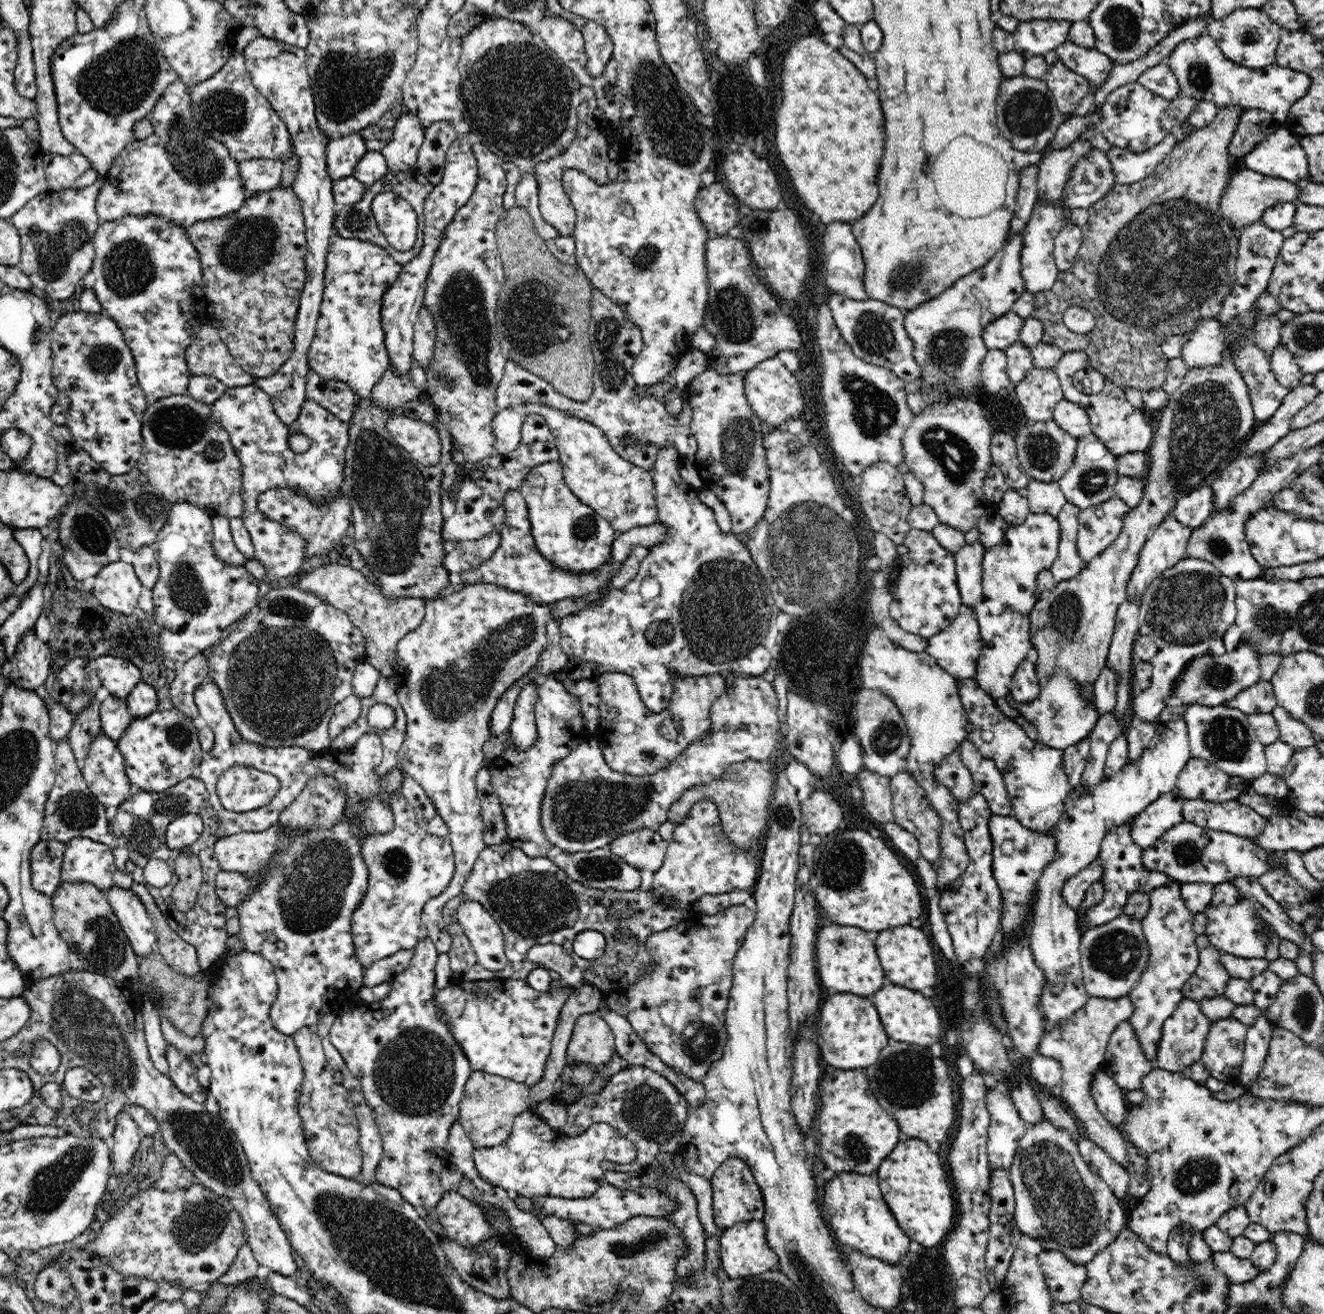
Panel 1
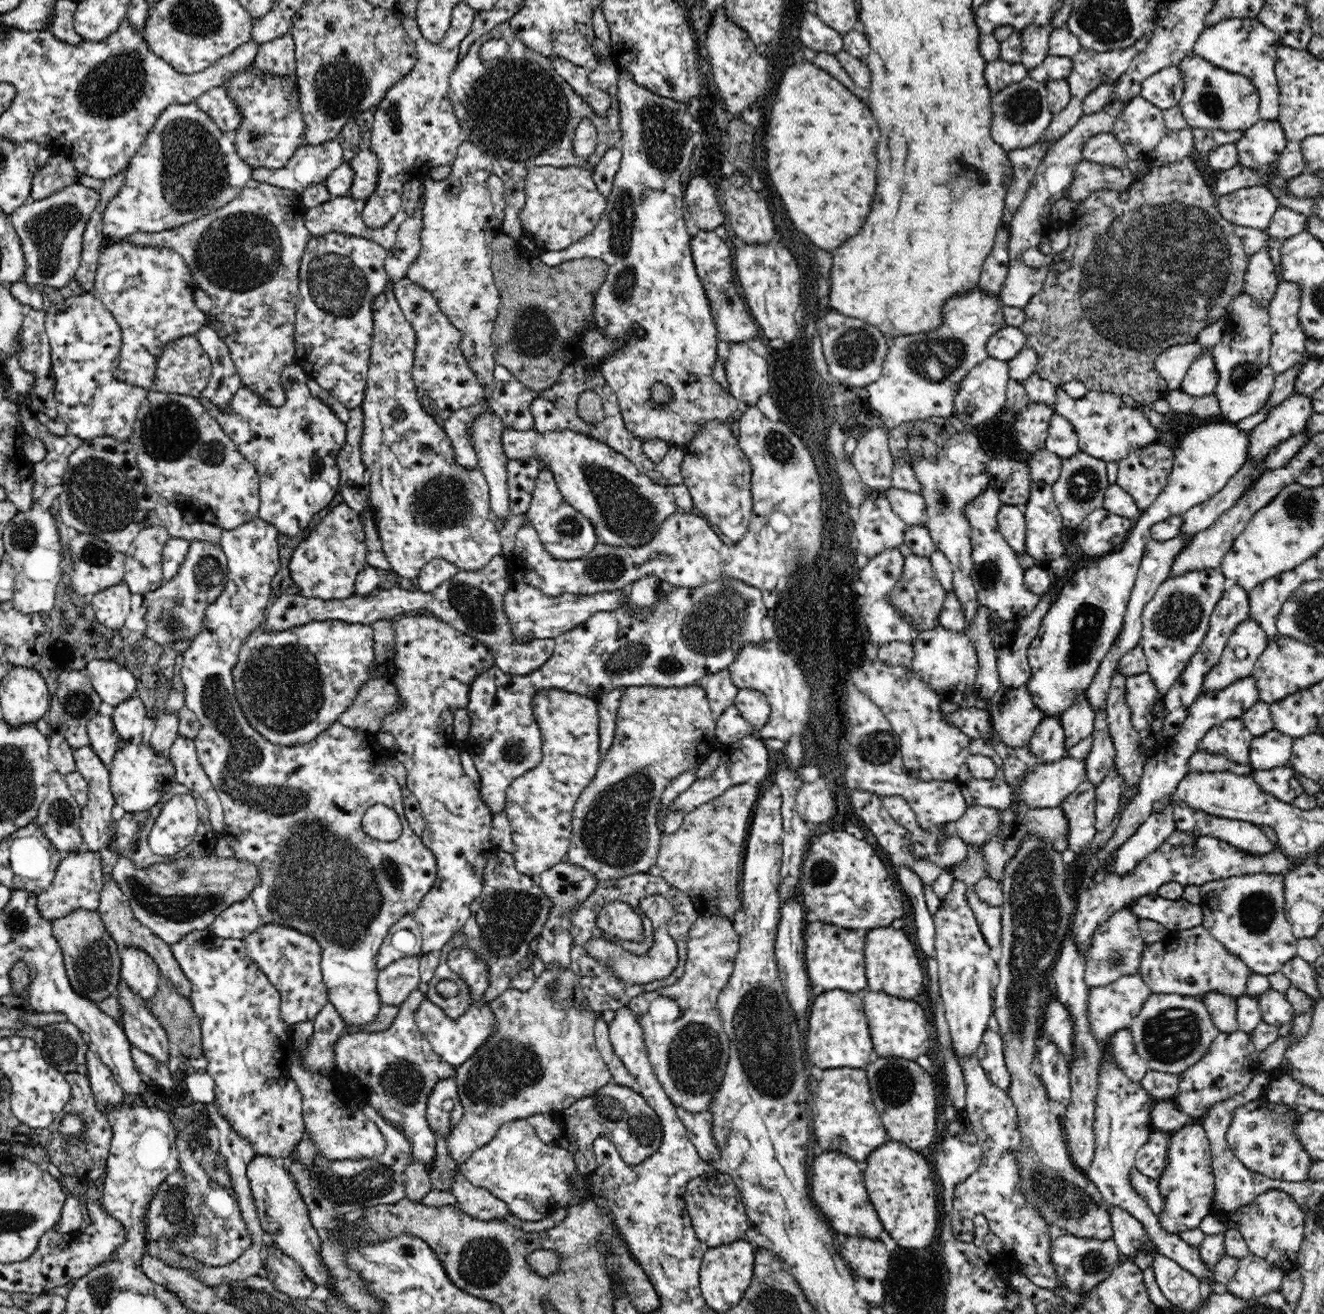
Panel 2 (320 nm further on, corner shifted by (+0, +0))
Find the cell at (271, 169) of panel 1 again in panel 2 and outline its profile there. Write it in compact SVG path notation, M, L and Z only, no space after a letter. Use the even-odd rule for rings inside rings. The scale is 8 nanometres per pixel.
M248 65L232 80L223 83L228 96L239 110L240 126L235 130L235 150L251 169L282 168L295 150L304 142L304 119L300 111L297 76L273 76L263 74L254 65Z

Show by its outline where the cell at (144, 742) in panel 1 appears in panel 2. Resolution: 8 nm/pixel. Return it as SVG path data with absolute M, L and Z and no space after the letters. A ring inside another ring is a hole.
M122 740L116 752L110 772L110 791L114 795L116 805L125 812L142 812L153 808L167 798L170 788L176 784L176 769L170 763L169 755L154 754L150 745L135 743L135 740Z

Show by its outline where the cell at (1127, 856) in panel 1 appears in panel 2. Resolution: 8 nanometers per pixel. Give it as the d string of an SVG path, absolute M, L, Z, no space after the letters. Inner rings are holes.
M1154 895L1142 896L1130 904L1131 912L1139 919L1155 920L1168 932L1183 931L1200 926L1203 911L1196 904L1191 904L1183 897L1178 900Z

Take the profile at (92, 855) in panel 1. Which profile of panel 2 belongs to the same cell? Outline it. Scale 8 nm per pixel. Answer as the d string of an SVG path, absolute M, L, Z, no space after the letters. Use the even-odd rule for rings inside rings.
M78 851L64 854L55 872L52 884L37 894L38 912L49 921L62 918L79 909L97 911L100 906L100 894L103 889L102 864L98 852Z

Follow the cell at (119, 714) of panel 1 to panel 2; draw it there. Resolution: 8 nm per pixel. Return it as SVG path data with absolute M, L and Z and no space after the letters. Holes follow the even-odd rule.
M98 713L92 720L88 721L87 733L90 739L89 747L108 768L109 765L112 765L114 756L118 752L122 741L111 716Z

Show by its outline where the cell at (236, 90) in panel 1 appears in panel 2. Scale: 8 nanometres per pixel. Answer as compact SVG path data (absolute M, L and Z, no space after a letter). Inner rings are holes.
M216 87L207 90L199 96L195 103L204 111L222 132L235 132L240 126L241 116L227 90Z

